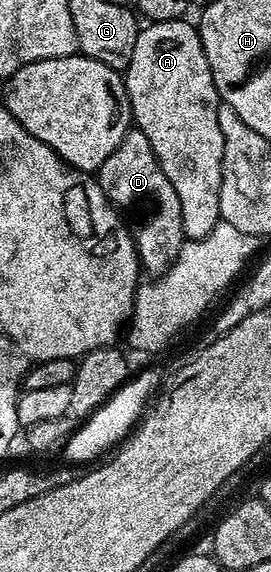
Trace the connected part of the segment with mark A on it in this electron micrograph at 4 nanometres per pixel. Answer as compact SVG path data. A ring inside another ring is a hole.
M187 18L149 22L148 28L137 34L130 65L123 72L135 130L146 133L150 149L154 149L162 165L162 173L166 173L170 185L174 185L174 193L178 193L178 201L182 201L185 240L204 238L220 223L220 186L224 168L222 129L218 129L218 109L222 106L220 94L210 73L210 61L206 61L206 49L202 49L197 24L188 22Z

